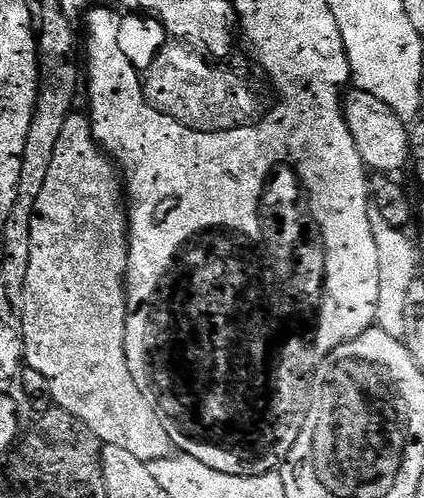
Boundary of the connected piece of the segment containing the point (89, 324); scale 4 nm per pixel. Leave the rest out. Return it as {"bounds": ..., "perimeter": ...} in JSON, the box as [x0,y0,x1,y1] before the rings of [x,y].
{"bounds":[22,112,174,463],"perimeter":[[[74,112],[62,124],[62,133],[58,136],[58,145],[54,148],[54,160],[50,160],[50,168],[46,172],[46,184],[42,184],[42,192],[38,196],[38,204],[34,204],[34,216],[30,228],[30,272],[26,272],[26,296],[24,297],[24,311],[22,312],[22,332],[24,333],[24,360],[27,366],[34,368],[34,372],[42,372],[46,380],[50,380],[52,401],[59,409],[70,412],[94,436],[98,436],[105,446],[122,448],[138,456],[138,460],[150,463],[162,460],[173,453],[174,447],[158,412],[138,392],[138,384],[134,384],[134,376],[130,376],[130,368],[126,360],[126,336],[128,335],[128,292],[126,279],[128,277],[128,216],[126,209],[126,190],[122,185],[118,166],[109,155],[100,149],[92,134],[92,119],[87,113]]]}

